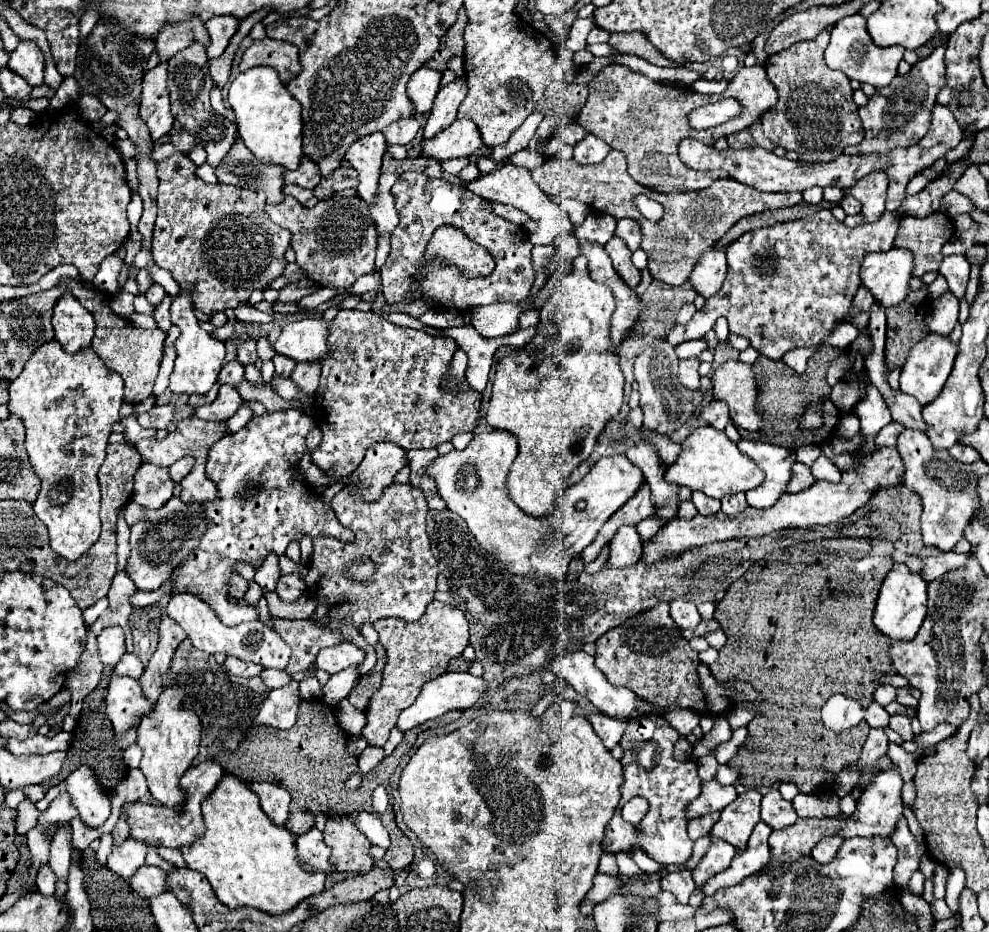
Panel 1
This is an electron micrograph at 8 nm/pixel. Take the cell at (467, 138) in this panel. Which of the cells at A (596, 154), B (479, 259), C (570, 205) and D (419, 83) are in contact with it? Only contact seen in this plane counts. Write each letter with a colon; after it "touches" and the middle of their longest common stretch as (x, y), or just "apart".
A: apart
B: apart
C: apart
D: apart

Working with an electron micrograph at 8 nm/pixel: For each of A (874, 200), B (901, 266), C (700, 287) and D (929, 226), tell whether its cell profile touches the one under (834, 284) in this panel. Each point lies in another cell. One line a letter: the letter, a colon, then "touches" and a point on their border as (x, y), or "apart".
A: touches (875, 221)
B: touches (864, 257)
C: touches (724, 276)
D: touches (896, 232)

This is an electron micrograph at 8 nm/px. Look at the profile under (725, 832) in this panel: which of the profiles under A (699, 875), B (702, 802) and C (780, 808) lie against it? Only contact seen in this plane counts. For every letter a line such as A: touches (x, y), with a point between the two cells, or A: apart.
A: touches (725, 840)
B: touches (730, 803)
C: touches (760, 808)

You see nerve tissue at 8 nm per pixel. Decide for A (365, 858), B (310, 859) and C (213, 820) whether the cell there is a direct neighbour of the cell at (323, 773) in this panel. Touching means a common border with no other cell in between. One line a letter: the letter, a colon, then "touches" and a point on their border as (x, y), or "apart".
A: touches (338, 815)
B: touches (306, 832)
C: touches (237, 778)

